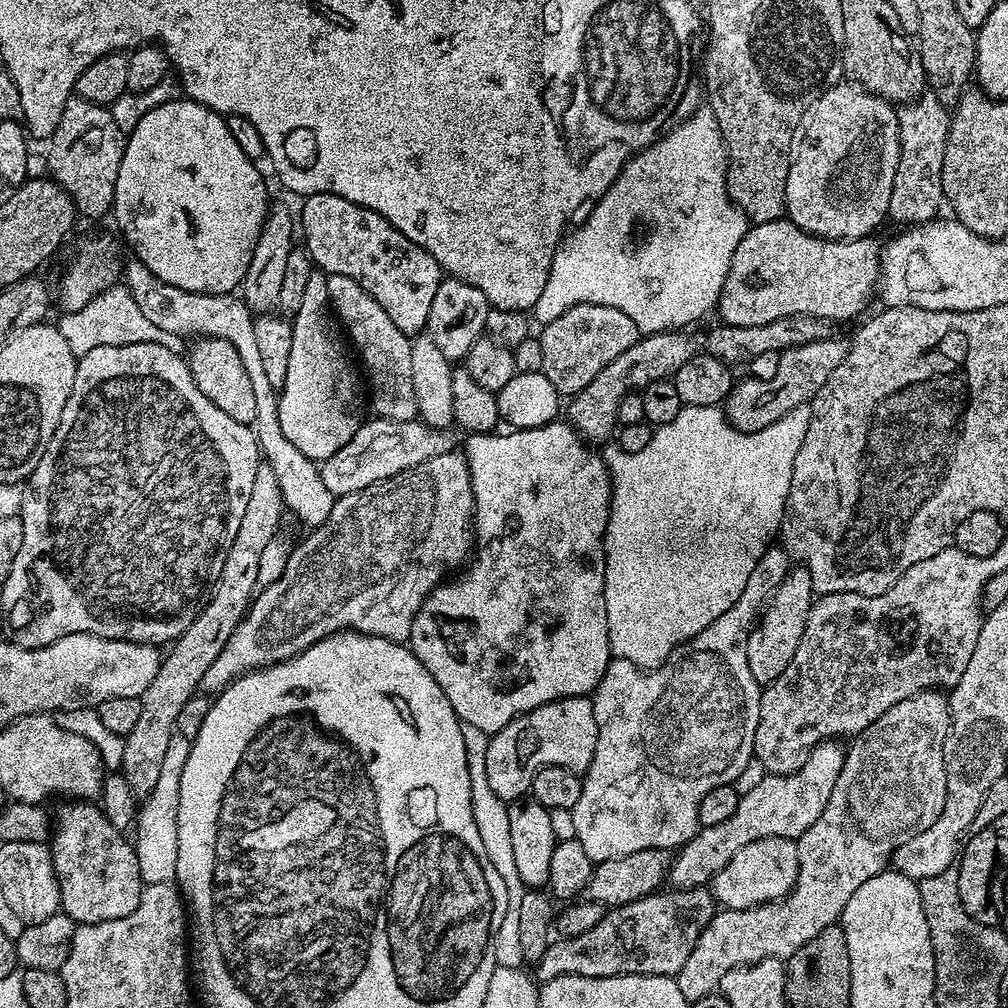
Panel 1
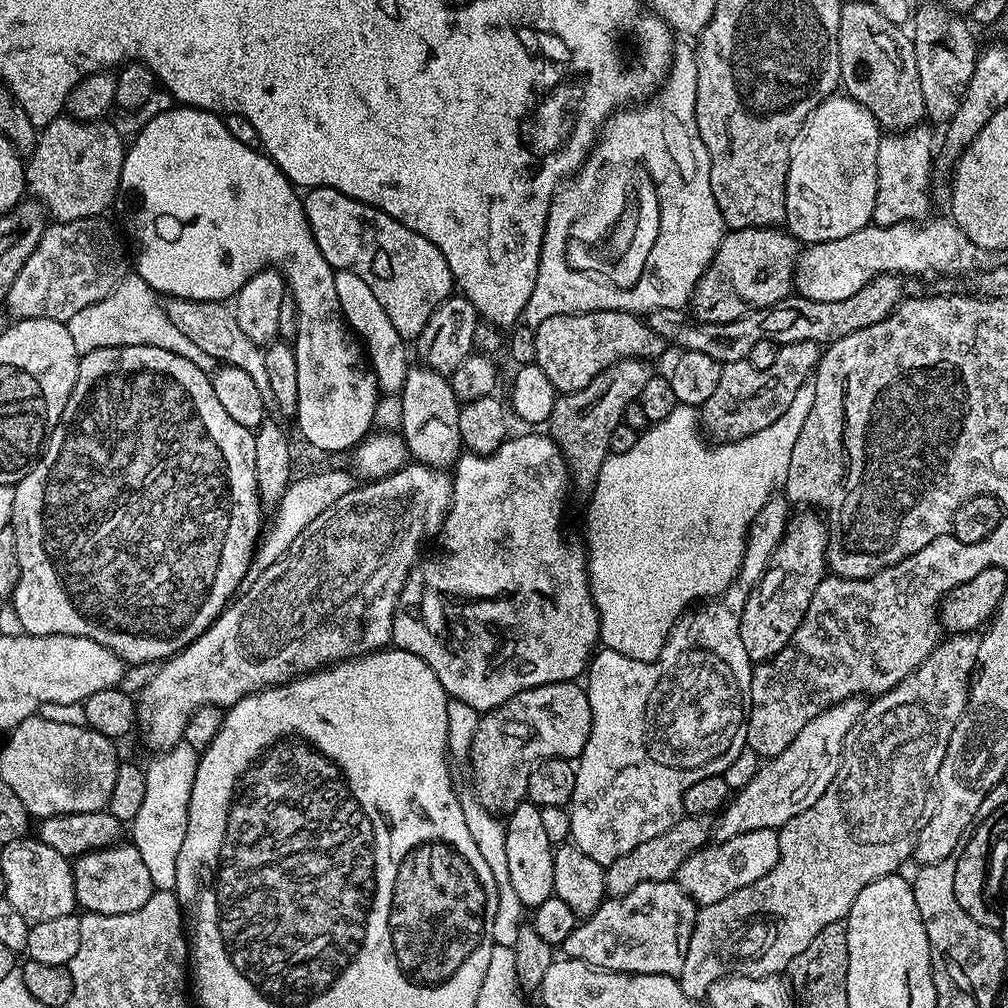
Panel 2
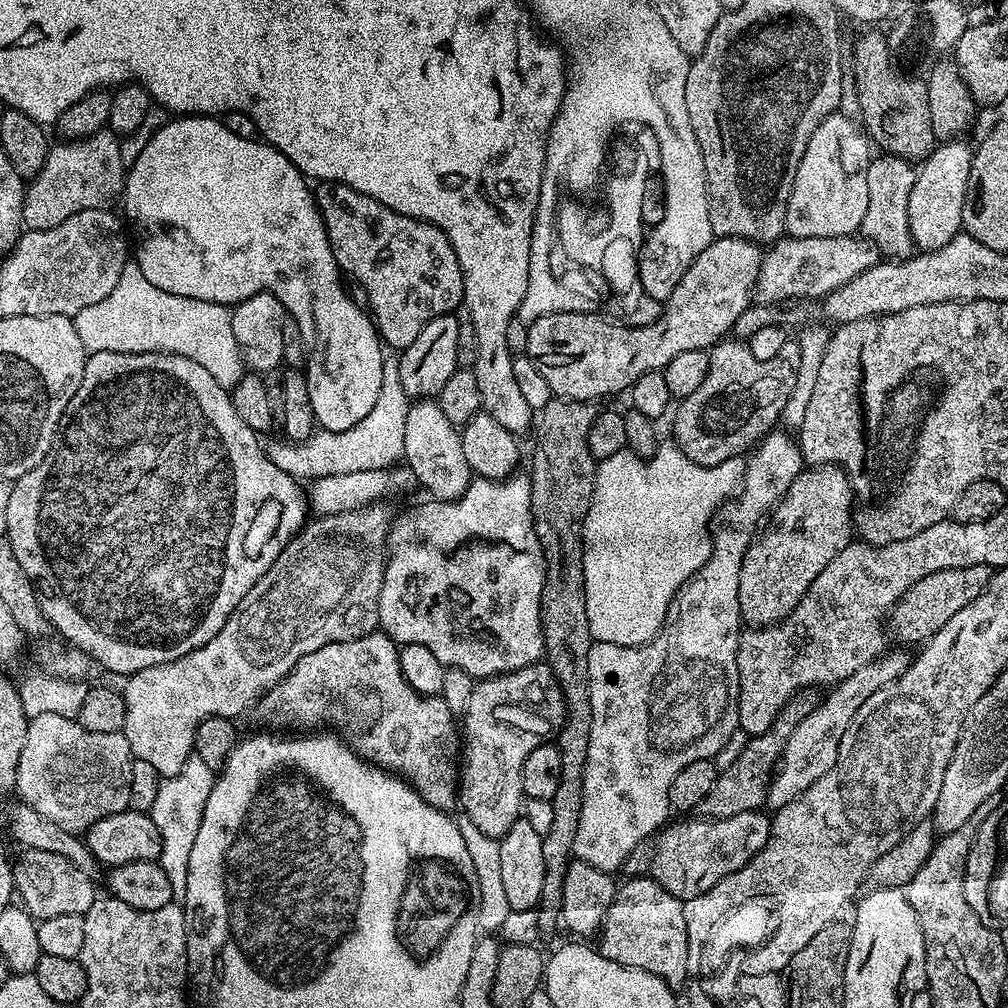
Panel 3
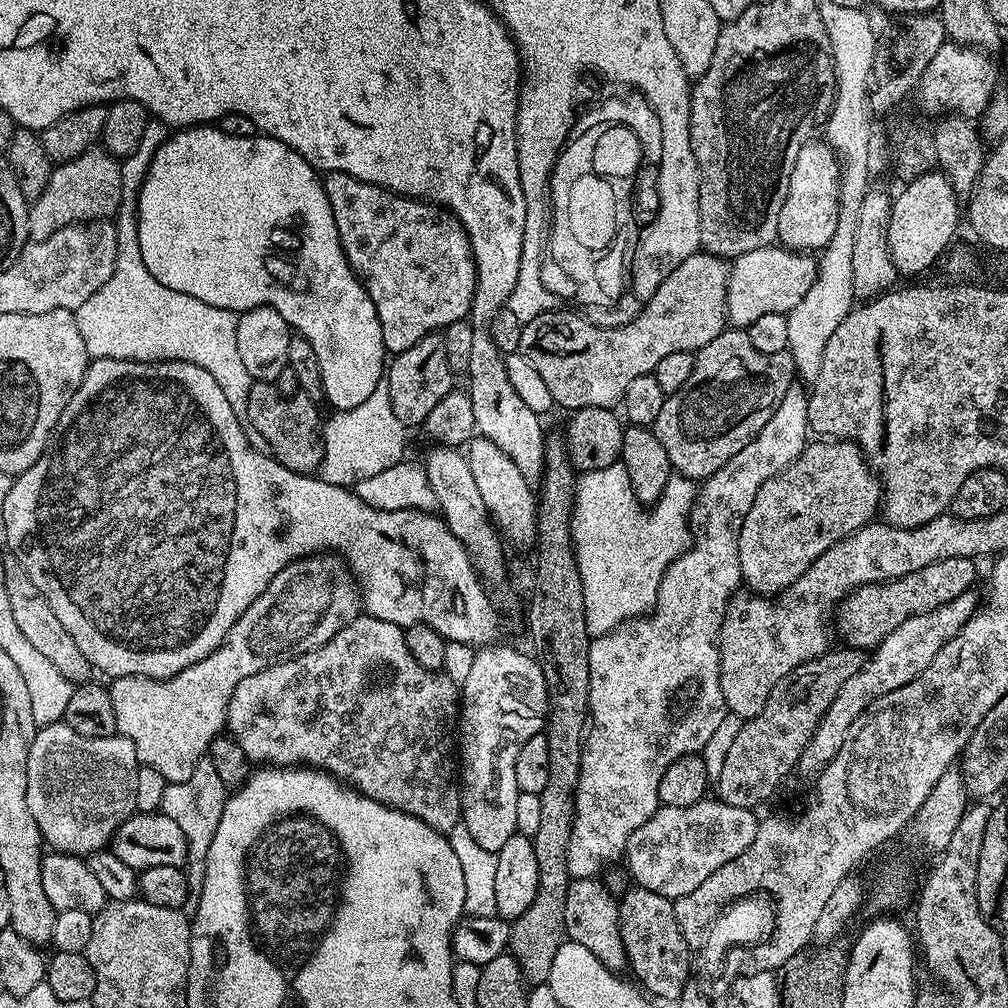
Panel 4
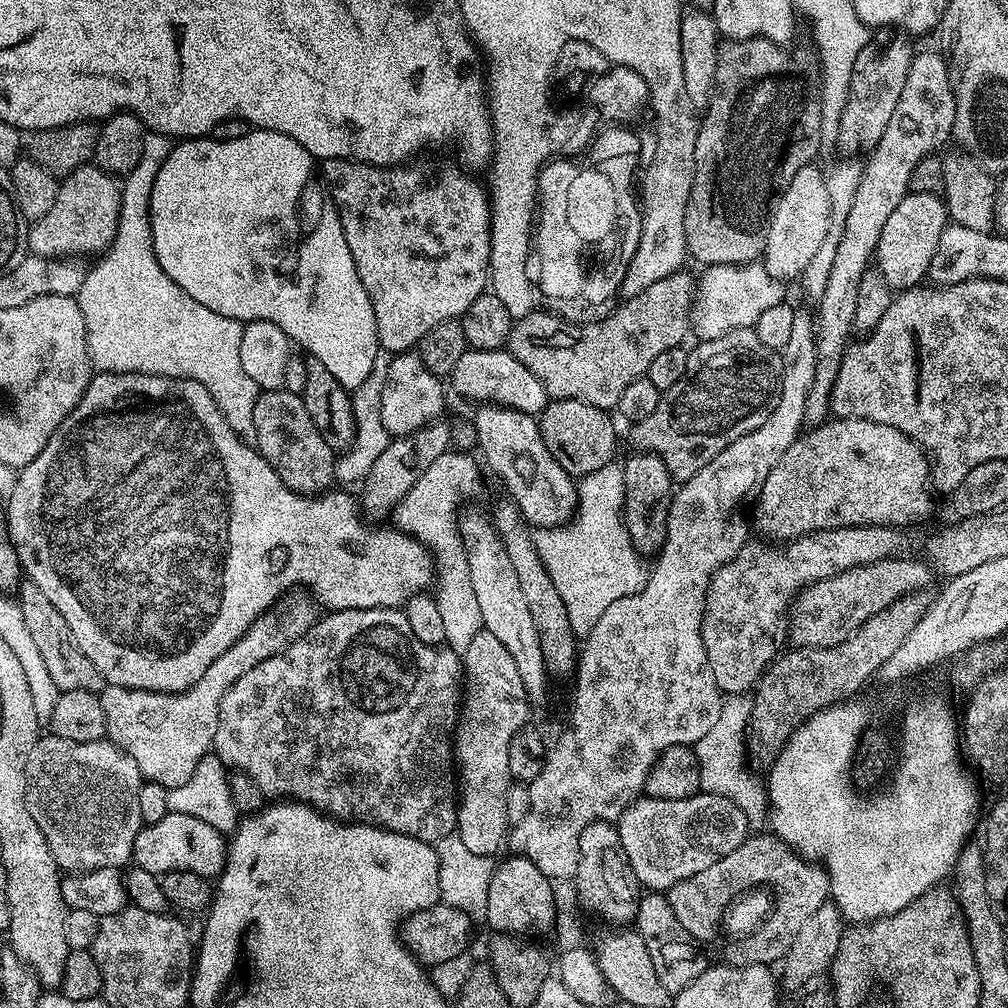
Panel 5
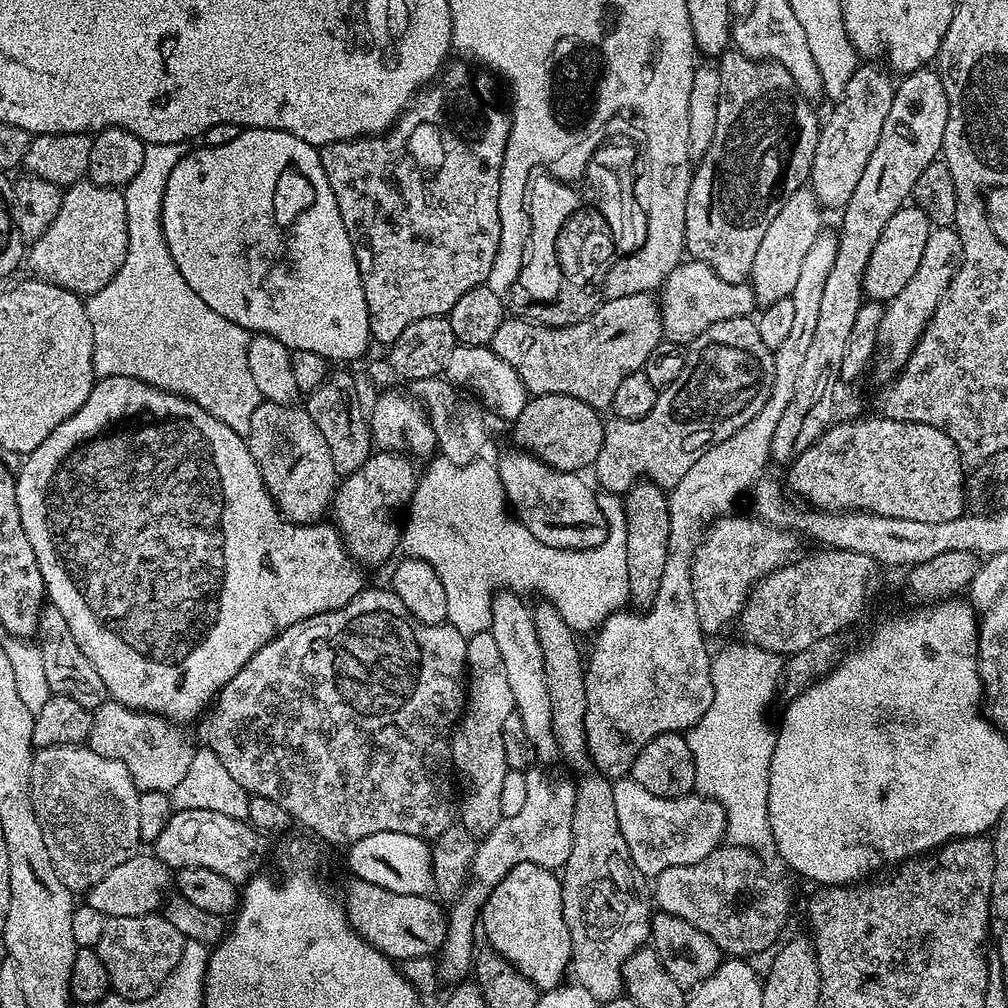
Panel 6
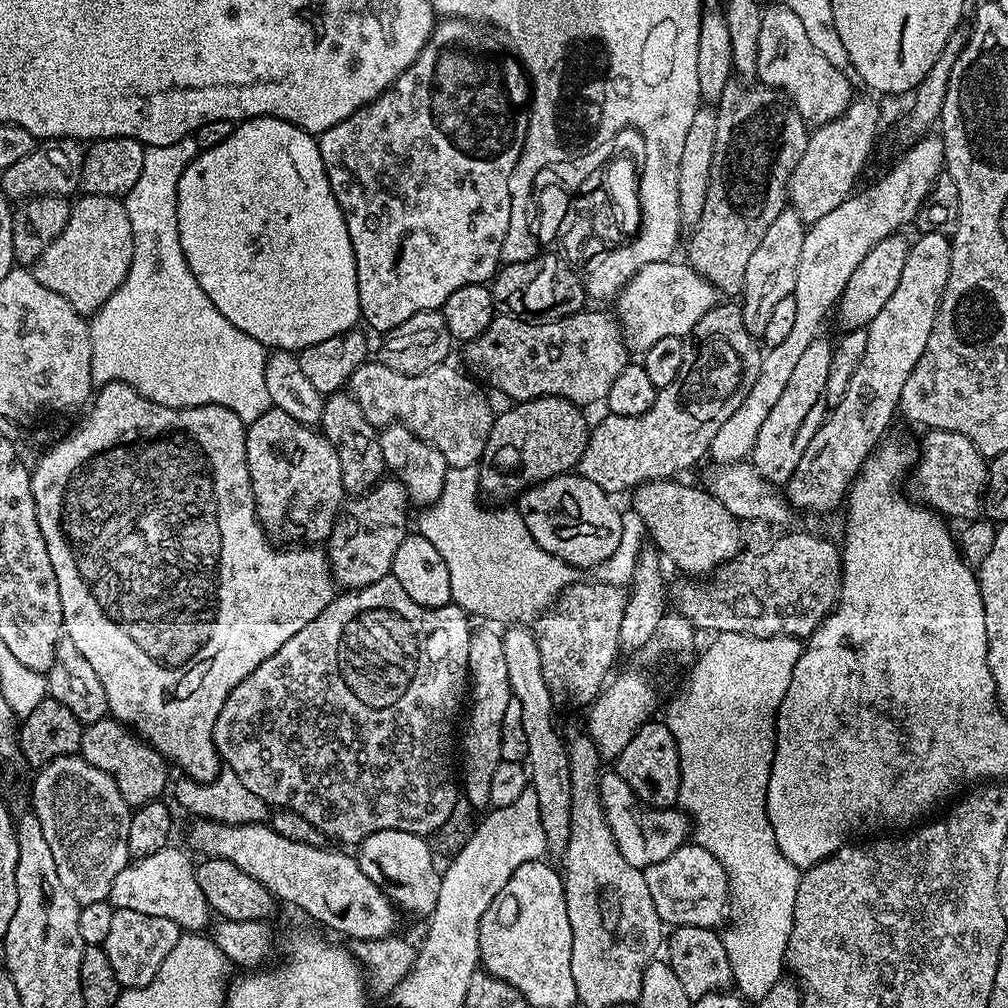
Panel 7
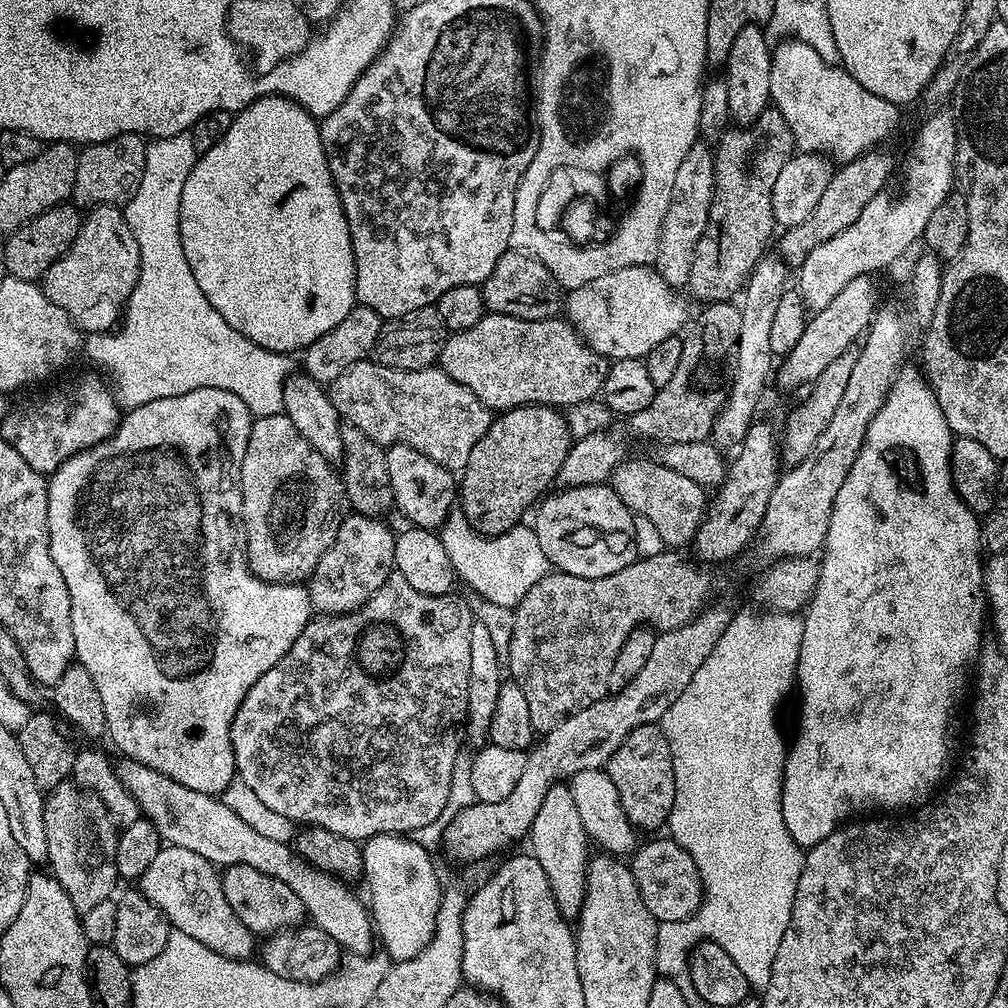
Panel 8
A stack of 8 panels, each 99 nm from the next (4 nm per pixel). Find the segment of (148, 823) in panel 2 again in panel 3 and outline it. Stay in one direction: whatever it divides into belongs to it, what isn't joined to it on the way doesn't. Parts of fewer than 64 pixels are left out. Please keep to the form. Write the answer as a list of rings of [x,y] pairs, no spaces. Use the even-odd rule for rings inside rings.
[[[191,755],[186,758],[186,766],[178,774],[161,779],[158,794],[154,797],[154,806],[150,813],[154,826],[160,835],[160,855],[158,862],[170,878],[170,890],[173,901],[182,902],[186,898],[186,874],[190,866],[190,846],[194,846],[194,834],[202,822],[204,803],[212,789],[214,769],[206,766],[202,758]]]

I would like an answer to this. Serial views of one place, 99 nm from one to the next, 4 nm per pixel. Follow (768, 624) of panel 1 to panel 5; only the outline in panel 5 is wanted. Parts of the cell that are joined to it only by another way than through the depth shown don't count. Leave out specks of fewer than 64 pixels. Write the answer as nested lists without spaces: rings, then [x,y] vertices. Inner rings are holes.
[[[857,416],[829,418],[797,436],[790,450],[774,462],[774,470],[766,474],[766,482],[762,482],[755,497],[750,520],[755,531],[757,528],[768,542],[791,542],[812,532],[869,524],[904,530],[907,524],[916,524],[931,514],[932,496],[930,457],[916,441],[902,434],[902,430]]]

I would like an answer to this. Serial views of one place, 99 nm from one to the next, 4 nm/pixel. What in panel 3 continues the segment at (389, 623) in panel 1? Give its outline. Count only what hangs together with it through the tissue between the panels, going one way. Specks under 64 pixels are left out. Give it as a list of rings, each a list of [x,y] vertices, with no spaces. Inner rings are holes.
[[[373,502],[364,508],[309,519],[304,527],[292,537],[292,541],[284,547],[282,554],[278,554],[278,558],[269,566],[266,574],[262,574],[262,578],[258,578],[258,582],[254,582],[254,586],[242,598],[242,602],[230,614],[226,626],[222,626],[222,630],[218,630],[218,634],[214,634],[214,638],[210,638],[210,642],[206,642],[198,650],[194,650],[174,662],[166,662],[158,666],[150,666],[146,670],[133,672],[123,681],[122,695],[126,706],[126,722],[122,731],[126,742],[130,742],[130,750],[135,759],[150,762],[150,766],[154,766],[154,770],[158,770],[158,774],[162,778],[178,774],[178,770],[182,770],[182,766],[186,766],[186,758],[193,755],[196,746],[194,734],[203,720],[211,716],[237,718],[236,716],[242,715],[247,708],[249,711],[253,707],[254,701],[263,696],[269,688],[273,688],[287,672],[291,672],[293,666],[306,654],[314,654],[314,650],[322,650],[322,646],[327,644],[352,640],[355,636],[364,636],[367,632],[377,631],[380,622],[378,602],[380,601],[380,591],[384,585],[384,561],[388,550],[388,531],[391,530],[394,519],[394,512],[391,512],[384,504],[387,503]]]

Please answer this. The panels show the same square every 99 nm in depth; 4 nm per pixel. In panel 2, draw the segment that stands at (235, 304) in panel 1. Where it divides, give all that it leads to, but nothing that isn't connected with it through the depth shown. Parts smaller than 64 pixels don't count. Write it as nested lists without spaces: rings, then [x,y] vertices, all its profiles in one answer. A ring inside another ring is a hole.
[[[169,297],[165,301],[167,317],[177,326],[182,334],[194,342],[203,353],[210,354],[213,360],[238,366],[254,379],[258,392],[266,404],[274,402],[273,387],[270,386],[269,374],[266,371],[265,356],[261,347],[251,342],[238,325],[233,309],[223,301],[190,300]]]

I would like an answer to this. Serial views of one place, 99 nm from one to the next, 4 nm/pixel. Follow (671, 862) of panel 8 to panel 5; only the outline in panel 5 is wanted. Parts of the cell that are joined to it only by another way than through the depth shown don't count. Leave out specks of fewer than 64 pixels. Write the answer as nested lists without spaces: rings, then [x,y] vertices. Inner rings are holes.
[[[771,834],[749,835],[748,839],[742,842],[742,846],[738,846],[738,850],[730,850],[730,854],[726,854],[726,858],[718,858],[714,866],[678,882],[668,889],[666,895],[670,902],[670,910],[674,910],[674,918],[678,918],[678,922],[682,922],[682,926],[686,926],[686,930],[697,940],[700,936],[712,936],[712,928],[716,928],[716,916],[720,916],[720,908],[728,904],[728,896],[732,896],[732,892],[740,892],[740,888],[748,888],[748,884],[756,884],[756,880],[772,880],[772,884],[780,888],[780,896],[788,896],[788,912],[792,912],[796,920],[800,920],[804,912],[814,914],[814,910],[825,904],[830,896],[828,873],[823,867],[819,863],[805,860],[790,845],[783,844],[777,836]]]

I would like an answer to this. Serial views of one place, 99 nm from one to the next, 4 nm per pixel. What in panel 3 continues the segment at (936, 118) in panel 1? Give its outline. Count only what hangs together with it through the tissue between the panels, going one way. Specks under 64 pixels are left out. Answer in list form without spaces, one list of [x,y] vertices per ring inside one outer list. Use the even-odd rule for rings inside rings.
[[[887,154],[873,155],[866,170],[866,212],[862,214],[859,235],[872,241],[888,258],[903,258],[914,252],[908,217],[910,186],[914,186],[916,168],[913,161]]]

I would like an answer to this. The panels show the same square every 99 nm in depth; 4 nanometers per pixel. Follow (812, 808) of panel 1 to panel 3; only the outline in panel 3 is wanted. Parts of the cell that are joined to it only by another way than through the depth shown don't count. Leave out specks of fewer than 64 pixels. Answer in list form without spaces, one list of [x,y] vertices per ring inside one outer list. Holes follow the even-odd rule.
[[[885,651],[874,662],[862,666],[862,670],[854,670],[850,678],[841,680],[827,693],[824,701],[817,703],[812,711],[806,714],[797,724],[787,741],[784,752],[781,753],[779,763],[776,764],[771,784],[768,786],[767,807],[775,810],[784,808],[790,802],[797,800],[802,793],[810,790],[826,770],[834,766],[838,758],[838,746],[842,742],[842,734],[846,734],[846,726],[854,718],[854,714],[880,688],[893,684],[908,668],[910,656],[904,652]]]

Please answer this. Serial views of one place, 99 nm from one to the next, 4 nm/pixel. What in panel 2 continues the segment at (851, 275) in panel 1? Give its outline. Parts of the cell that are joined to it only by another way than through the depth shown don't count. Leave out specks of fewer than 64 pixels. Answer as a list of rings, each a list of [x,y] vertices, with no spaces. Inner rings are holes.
[[[779,227],[737,228],[729,231],[718,246],[710,266],[702,274],[698,286],[692,292],[690,308],[691,311],[696,311],[695,319],[709,324],[734,322],[753,308],[772,308],[779,300],[785,300],[794,288],[797,255],[796,237]]]

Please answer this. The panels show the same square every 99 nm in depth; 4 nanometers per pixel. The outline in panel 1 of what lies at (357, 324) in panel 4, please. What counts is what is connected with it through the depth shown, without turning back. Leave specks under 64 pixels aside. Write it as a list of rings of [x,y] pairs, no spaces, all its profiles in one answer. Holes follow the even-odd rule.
[[[177,98],[167,100],[157,108],[151,108],[132,132],[127,133],[122,162],[118,166],[118,182],[116,183],[116,196],[112,199],[112,212],[116,216],[116,224],[124,231],[128,244],[132,247],[131,255],[145,264],[156,278],[170,286],[180,287],[182,290],[192,292],[207,292],[210,295],[220,293],[235,293],[241,287],[246,270],[250,266],[250,258],[254,246],[260,237],[260,231],[264,225],[264,217],[270,211],[270,199],[268,200],[268,188],[260,177],[257,165],[246,154],[242,154],[242,146],[234,142],[230,135],[227,119],[221,113],[215,112],[205,104],[199,104],[196,100]],[[313,270],[309,275],[302,306],[298,306],[291,321],[290,366],[286,366],[286,382],[278,389],[278,421],[282,433],[302,454],[315,462],[323,462],[350,442],[362,423],[362,380],[354,360],[352,365],[351,358],[344,353],[346,340],[328,302],[325,273]]]

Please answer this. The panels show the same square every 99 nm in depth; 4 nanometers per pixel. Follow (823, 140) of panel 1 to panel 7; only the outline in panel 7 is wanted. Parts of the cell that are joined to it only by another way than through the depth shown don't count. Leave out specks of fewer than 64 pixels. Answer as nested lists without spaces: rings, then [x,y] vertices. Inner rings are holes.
[[[791,206],[785,207],[784,212],[778,214],[774,222],[770,222],[765,236],[762,237],[762,243],[755,248],[753,256],[750,257],[750,262],[746,266],[746,282],[739,305],[744,325],[751,336],[763,337],[766,325],[773,310],[778,307],[778,302],[792,295],[794,282],[798,282],[798,262],[802,258],[802,238],[805,231],[806,225],[803,218]]]

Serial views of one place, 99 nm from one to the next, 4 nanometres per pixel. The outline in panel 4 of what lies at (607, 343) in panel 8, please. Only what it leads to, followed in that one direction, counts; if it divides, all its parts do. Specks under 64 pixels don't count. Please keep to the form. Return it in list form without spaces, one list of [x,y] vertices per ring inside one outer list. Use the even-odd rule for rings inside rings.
[[[769,246],[735,257],[728,277],[728,320],[736,330],[746,330],[762,314],[788,313],[798,306],[816,277],[818,260],[804,250]]]

